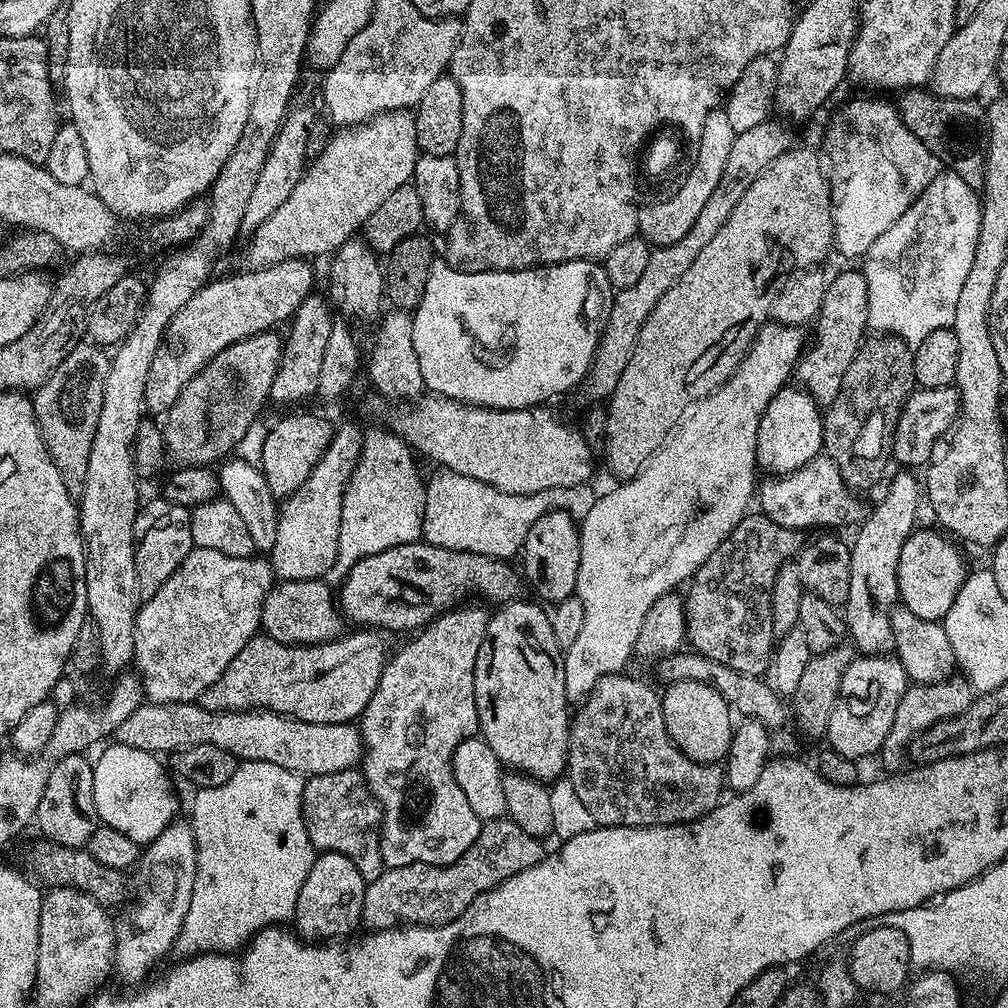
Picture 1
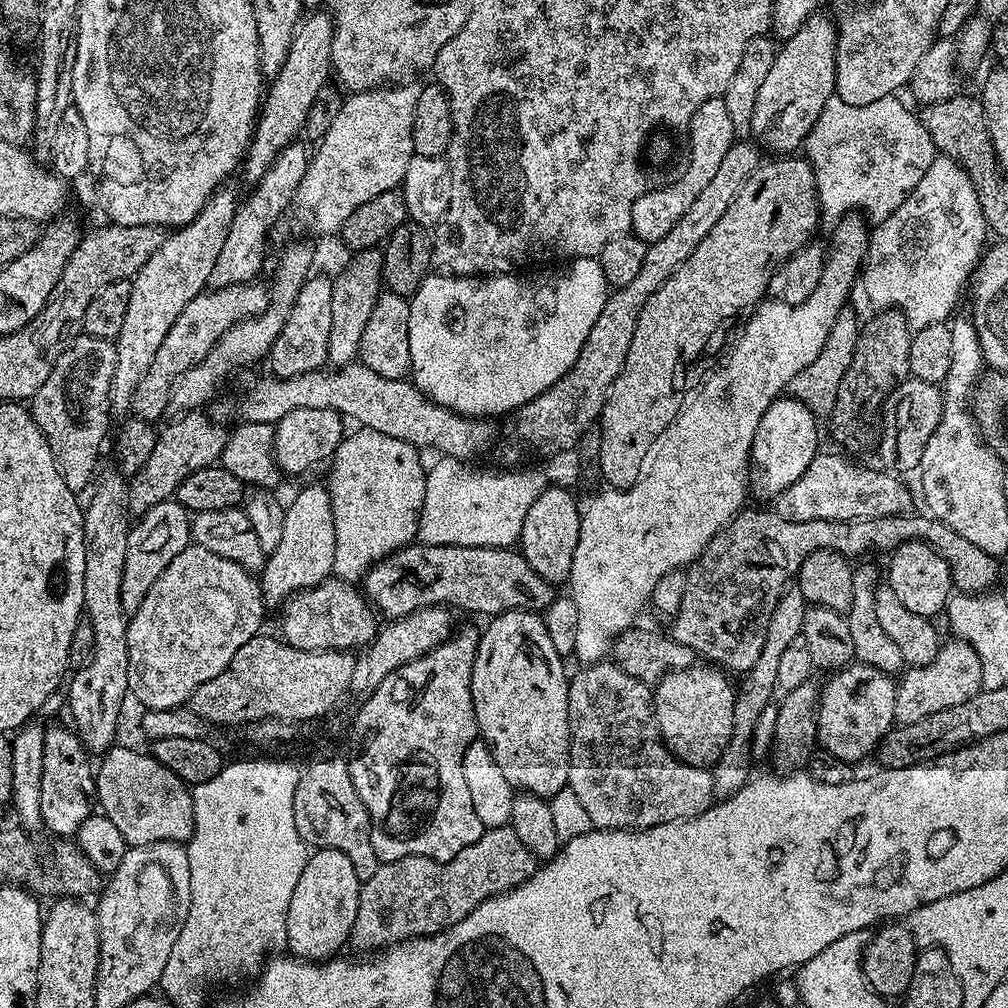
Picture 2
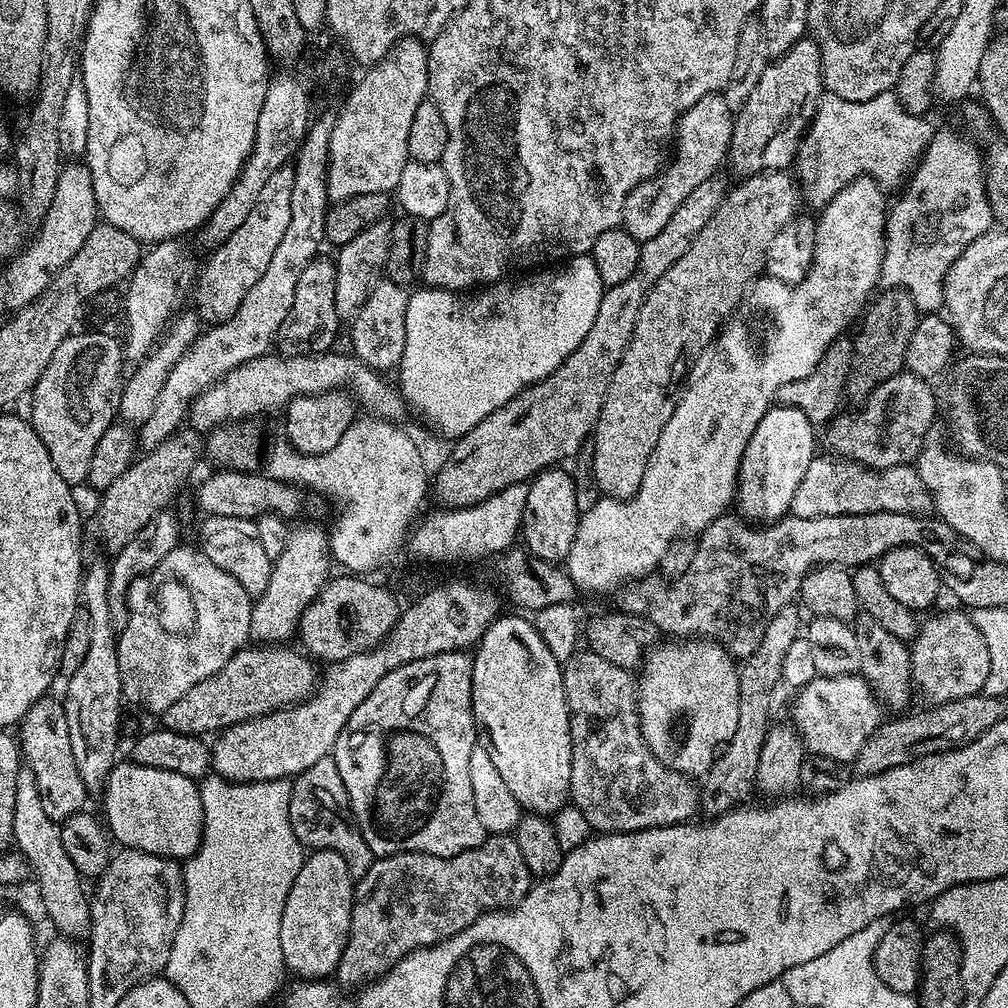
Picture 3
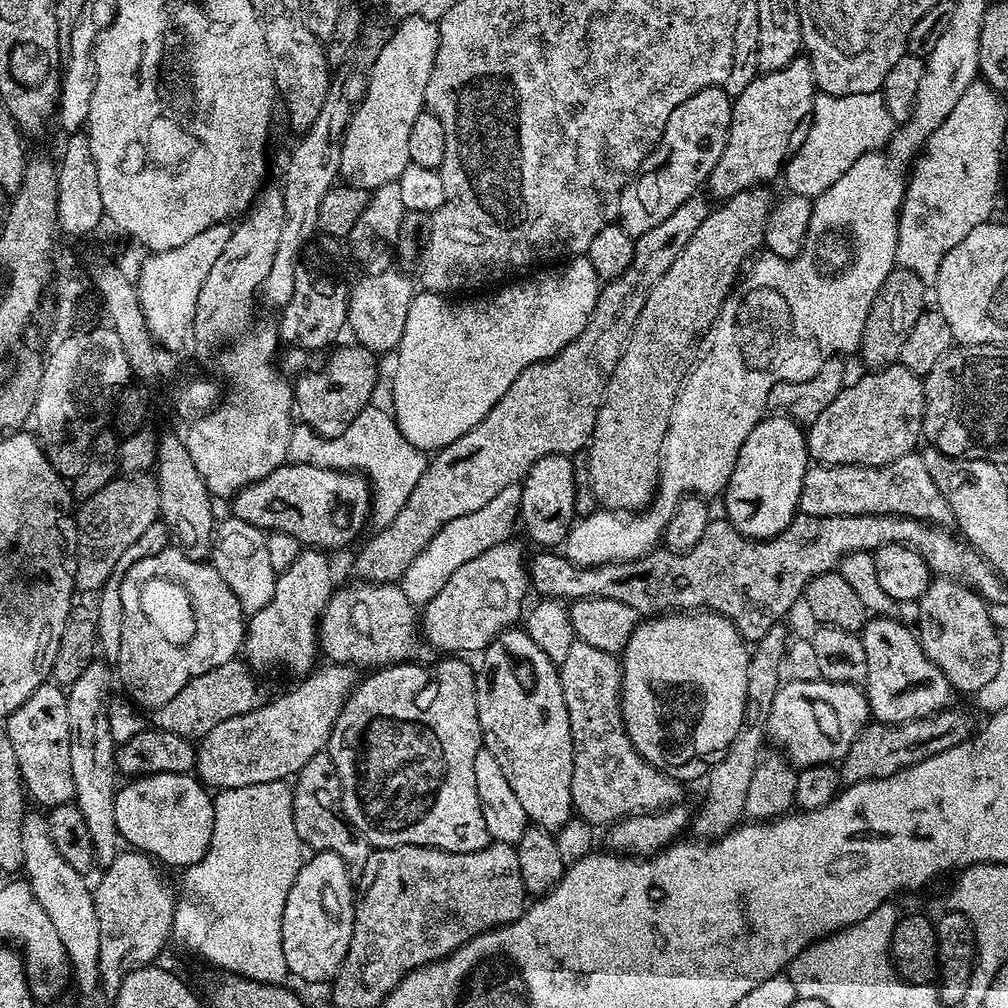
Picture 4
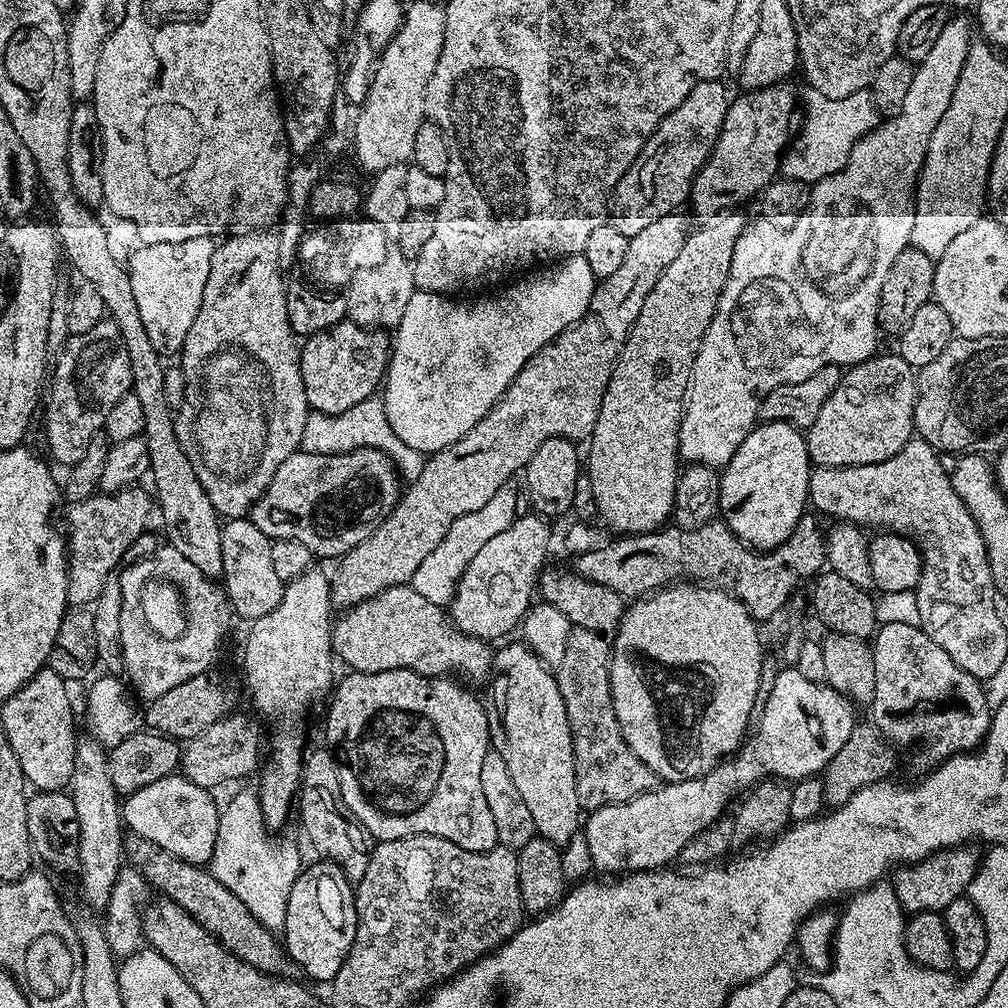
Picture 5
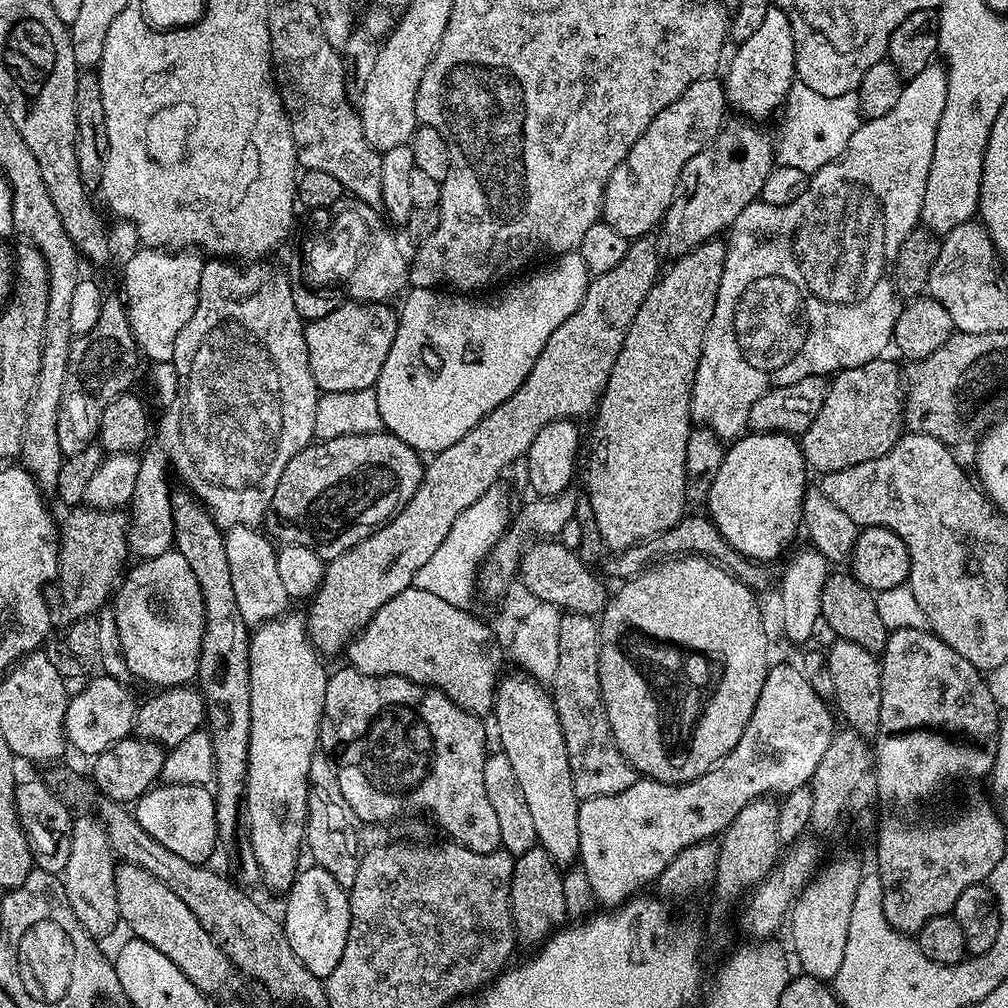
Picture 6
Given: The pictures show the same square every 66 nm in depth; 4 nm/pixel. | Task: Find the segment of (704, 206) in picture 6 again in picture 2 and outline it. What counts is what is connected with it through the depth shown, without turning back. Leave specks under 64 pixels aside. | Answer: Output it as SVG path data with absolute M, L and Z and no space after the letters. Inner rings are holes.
M817 14L804 23L794 38L777 47L774 66L766 74L758 102L754 129L768 143L772 154L792 154L808 139L814 122L836 91L836 25L831 15Z

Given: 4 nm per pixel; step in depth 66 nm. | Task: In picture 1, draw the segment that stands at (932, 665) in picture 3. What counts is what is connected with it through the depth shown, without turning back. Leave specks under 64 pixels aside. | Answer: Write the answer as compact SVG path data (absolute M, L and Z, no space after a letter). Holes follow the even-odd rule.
M960 674L953 675L938 684L912 684L902 694L902 702L898 702L898 710L894 714L894 726L890 726L890 734L886 734L886 742L879 750L878 759L888 767L888 770L903 769L906 764L908 743L930 726L965 712L972 705L973 699L972 685Z

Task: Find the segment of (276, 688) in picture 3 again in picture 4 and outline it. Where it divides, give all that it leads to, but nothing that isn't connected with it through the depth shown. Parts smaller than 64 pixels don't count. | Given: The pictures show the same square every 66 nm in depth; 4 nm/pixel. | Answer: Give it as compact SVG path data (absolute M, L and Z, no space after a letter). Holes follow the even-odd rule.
M240 658L222 662L222 666L214 666L214 670L206 670L206 674L198 674L198 678L182 686L182 690L178 690L178 694L174 694L166 706L155 709L155 727L193 742L199 741L200 737L210 734L218 722L238 718L238 714L246 714L258 707L262 697L256 685L256 676L257 673Z

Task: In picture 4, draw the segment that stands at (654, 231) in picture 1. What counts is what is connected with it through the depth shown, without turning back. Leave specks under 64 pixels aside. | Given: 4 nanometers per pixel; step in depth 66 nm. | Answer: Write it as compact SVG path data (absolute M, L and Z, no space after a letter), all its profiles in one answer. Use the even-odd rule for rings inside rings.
M723 87L703 88L670 114L670 122L666 122L666 130L656 147L620 195L618 223L632 237L654 230L654 226L670 218L686 198L697 195L707 185L709 174L718 166L718 158L722 158L722 150L726 150L732 102L733 97Z

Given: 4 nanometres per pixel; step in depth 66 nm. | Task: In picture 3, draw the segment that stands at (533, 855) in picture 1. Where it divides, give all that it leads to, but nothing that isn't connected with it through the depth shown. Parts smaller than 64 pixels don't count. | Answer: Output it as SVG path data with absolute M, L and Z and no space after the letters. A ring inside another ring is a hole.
M512 834L489 835L477 848L457 856L431 856L421 852L396 852L383 857L380 877L368 892L365 900L357 899L352 906L350 934L346 950L334 973L335 979L345 989L356 990L386 975L402 957L419 948L431 948L446 938L466 930L478 917L488 912L512 908L531 890L534 877L522 859L522 850Z

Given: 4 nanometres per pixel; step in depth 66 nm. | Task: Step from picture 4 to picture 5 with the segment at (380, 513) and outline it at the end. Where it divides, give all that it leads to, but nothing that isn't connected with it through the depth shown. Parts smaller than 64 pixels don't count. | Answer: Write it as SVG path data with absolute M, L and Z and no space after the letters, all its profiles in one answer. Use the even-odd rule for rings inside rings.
M379 395L366 398L337 416L325 416L323 412L312 412L306 422L302 448L303 451L314 454L342 454L352 452L356 448L376 448L391 458L401 477L408 482L418 478L425 462L421 452L406 446L406 442L402 442L402 438L394 434L394 426L390 426L390 418L386 418L386 406Z

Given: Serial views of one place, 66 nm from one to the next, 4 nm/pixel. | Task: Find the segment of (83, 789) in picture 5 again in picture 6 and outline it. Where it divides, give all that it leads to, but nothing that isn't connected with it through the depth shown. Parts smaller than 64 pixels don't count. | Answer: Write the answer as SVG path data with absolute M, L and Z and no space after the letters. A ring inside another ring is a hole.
M80 814L73 819L70 838L70 862L66 862L62 873L64 893L74 910L74 918L93 938L108 936L121 923L116 893L116 869L118 857L112 851L110 838L104 823L95 815Z

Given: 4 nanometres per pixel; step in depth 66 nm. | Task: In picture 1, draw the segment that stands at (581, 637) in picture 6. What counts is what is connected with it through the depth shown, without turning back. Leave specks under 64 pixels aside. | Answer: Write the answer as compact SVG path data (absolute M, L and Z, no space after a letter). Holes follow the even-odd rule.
M617 674L615 676L603 676L596 683L594 690L579 705L580 713L575 713L571 719L568 730L568 766L566 769L566 778L574 786L574 794L594 814L597 825L602 828L657 828L663 824L691 824L693 820L700 820L706 814L719 808L726 796L725 769L720 764L699 764L686 754L670 738L666 730L666 718L664 717L664 701L659 691L655 692L648 684L643 684L640 680L635 680L629 674Z

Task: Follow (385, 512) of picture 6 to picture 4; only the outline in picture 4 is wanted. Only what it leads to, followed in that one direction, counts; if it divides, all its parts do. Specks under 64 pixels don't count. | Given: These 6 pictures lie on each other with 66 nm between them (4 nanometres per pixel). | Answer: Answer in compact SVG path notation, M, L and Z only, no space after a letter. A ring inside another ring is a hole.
M285 462L278 470L266 474L266 478L262 478L258 482L246 486L241 492L237 492L235 496L231 497L230 504L232 504L231 515L237 520L250 522L250 526L254 526L255 528L263 528L265 533L285 532L286 534L294 534L294 538L298 538L301 545L307 546L312 550L329 550L328 548L346 547L364 527L369 527L372 515L372 489L367 479L358 472L338 468L319 468L310 462Z

